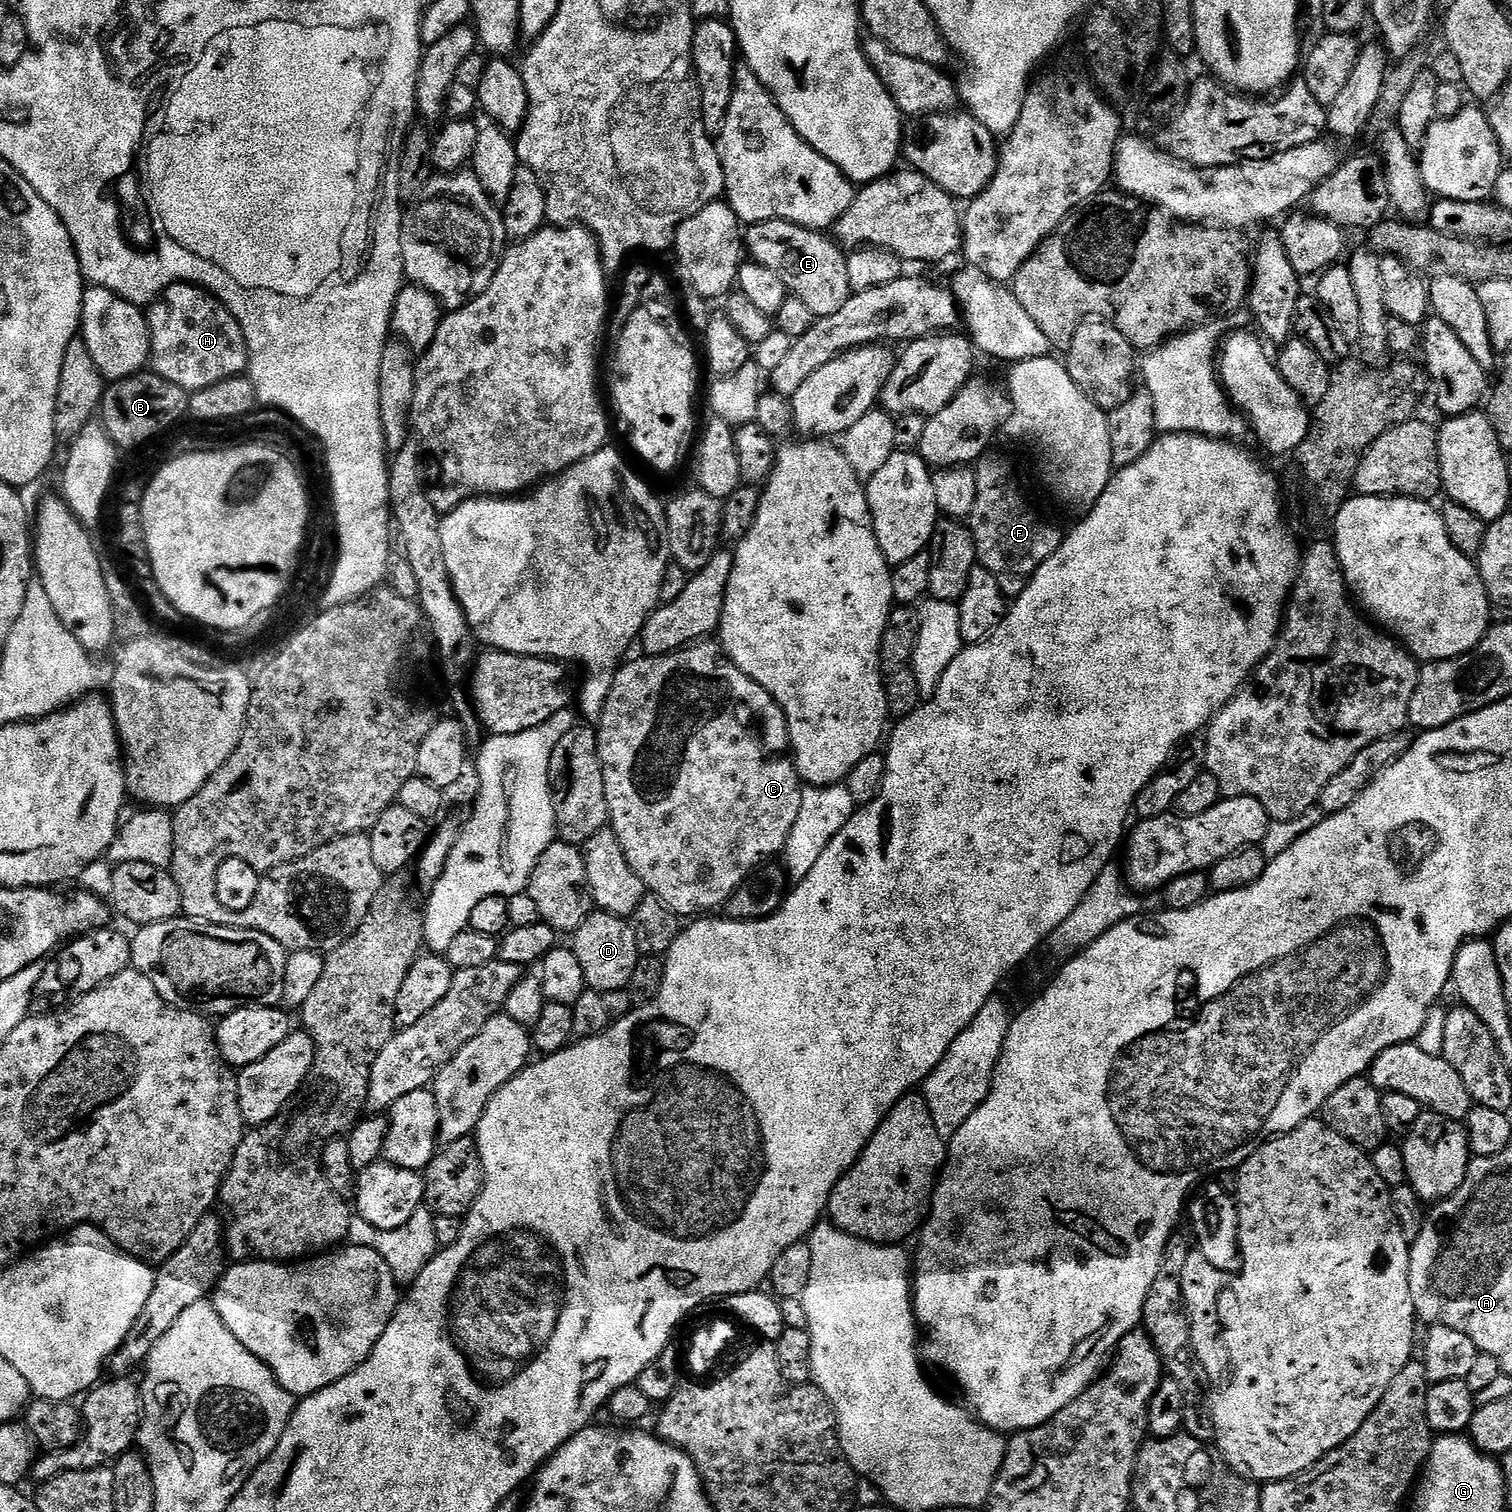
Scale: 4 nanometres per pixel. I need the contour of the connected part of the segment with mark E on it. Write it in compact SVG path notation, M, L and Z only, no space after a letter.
M767 220L747 229L746 252L755 263L766 266L766 270L774 270L789 293L802 298L817 318L842 310L852 297L854 289L850 280L849 253L823 231L803 228L785 220Z

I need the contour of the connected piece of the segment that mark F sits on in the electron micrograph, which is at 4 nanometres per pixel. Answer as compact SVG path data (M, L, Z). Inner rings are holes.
M992 455L981 456L974 465L976 481L978 482L978 498L974 502L970 527L976 543L976 559L979 567L990 570L990 574L994 574L998 586L1002 586L1004 596L1015 598L1022 594L1022 590L1026 590L1026 586L1030 582L1030 578L1034 578L1038 566L1042 566L1042 562L1046 562L1046 558L1050 558L1050 554L1054 554L1058 550L1058 546L1064 541L1065 533L1059 532L1054 525L1047 524L1028 505L1027 498L1012 485L1012 480L1008 477L1007 462Z

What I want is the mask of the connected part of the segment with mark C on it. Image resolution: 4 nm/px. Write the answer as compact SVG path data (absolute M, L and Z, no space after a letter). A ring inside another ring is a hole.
M697 642L697 643L695 643L695 644L689 644L689 645L688 645L688 647L686 647L686 648L680 648L680 649L679 649L679 650L678 650L678 651L676 651L676 652L672 652L672 653L670 653L670 654L669 654L669 655L668 655L668 656L646 656L646 655L641 655L641 656L640 656L640 657L639 657L639 659L640 659L640 660L632 660L632 659L629 659L629 660L628 660L628 661L627 661L627 663L625 663L625 664L624 664L624 665L623 665L623 667L621 667L621 668L620 668L620 669L619 669L619 671L617 671L617 674L616 674L616 677L615 677L615 678L614 678L614 682L613 682L613 683L612 683L612 689L611 689L611 690L610 690L610 694L609 694L609 695L608 695L608 701L607 701L607 702L606 702L606 706L605 706L605 707L604 707L604 712L603 712L603 714L601 714L601 715L600 715L600 718L599 718L599 721L598 721L598 735L599 735L599 738L600 738L600 761L601 761L601 762L602 762L602 778L603 778L603 779L604 779L604 785L605 785L605 786L606 786L606 802L607 802L607 803L608 803L608 818L609 818L609 821L610 821L610 827L611 827L611 829L612 829L612 831L613 831L613 832L616 832L616 833L617 833L617 834L618 834L618 842L622 842L622 846L623 846L623 847L624 847L624 853L625 853L625 854L626 854L626 858L627 858L627 859L628 859L628 861L629 861L629 862L630 862L630 866L631 866L631 867L632 867L632 869L633 869L633 870L634 870L634 874L638 874L638 878L642 878L642 882L643 882L643 883L644 883L644 886L645 886L645 889L647 889L647 891L648 891L648 892L649 892L649 893L651 893L651 895L654 895L654 896L657 896L657 898L659 898L659 899L660 899L660 900L661 900L661 901L662 901L662 902L663 902L663 904L665 904L665 906L667 906L667 908L669 908L669 910L670 910L670 911L671 911L671 912L675 912L675 913L676 913L676 915L677 915L677 916L679 916L679 917L681 917L681 918L687 918L687 916L692 916L692 917L688 917L688 918L696 918L696 917L699 917L699 916L700 916L700 915L701 915L701 914L712 914L712 913L715 913L715 912L712 912L712 911L714 911L714 910L715 910L715 908L720 908L720 909L723 909L723 908L724 908L724 907L725 907L725 905L727 905L727 903L728 903L728 900L729 900L729 899L730 899L730 897L731 897L731 896L733 896L733 895L734 895L734 893L735 893L735 892L737 892L737 891L738 891L738 890L739 890L739 889L740 889L740 888L741 888L741 887L742 887L742 885L744 885L744 884L745 884L745 883L746 883L746 881L747 881L747 880L748 880L748 879L749 879L749 877L751 877L751 875L752 875L752 873L753 873L753 872L755 872L755 871L757 871L757 869L759 869L759 868L760 868L760 867L761 867L761 866L764 866L764 865L767 865L767 864L768 864L768 863L769 863L769 860L770 860L770 858L776 858L776 857L779 857L779 856L780 856L780 855L781 855L781 853L783 853L783 851L784 851L784 847L785 847L785 846L786 846L786 842L787 842L787 841L788 841L788 839L789 839L789 838L790 838L790 830L794 830L794 821L796 821L796 819L798 819L798 810L799 810L799 809L800 809L800 807L801 807L801 806L802 806L802 794L803 794L803 793L804 793L804 788L803 788L803 787L802 787L802 781L801 781L801 779L800 779L800 775L798 775L798 773L796 773L796 766L795 766L795 763L793 763L793 761L792 761L792 760L791 760L791 759L788 759L788 760L771 760L771 758L770 758L770 757L768 757L768 752L767 752L767 750L766 750L766 749L764 749L764 744L765 744L765 746L766 746L766 747L768 747L768 748L769 748L769 750L770 750L770 751L772 751L772 752L780 752L780 751L782 751L782 750L783 750L783 748L784 748L784 751L785 751L785 749L787 749L787 748L788 748L788 747L789 747L789 744L790 744L790 741L789 741L789 739L788 739L788 719L787 719L787 718L785 718L785 716L784 716L784 712L783 712L783 710L782 710L782 709L780 709L780 704L779 704L779 702L778 702L778 701L777 701L777 700L776 700L776 699L774 699L774 697L772 697L772 696L771 696L771 694L769 694L769 693L768 693L768 692L767 692L767 690L766 690L766 689L764 689L764 688L763 688L763 687L762 687L762 686L758 686L758 682L754 682L754 681L753 681L753 680L752 680L752 679L750 679L750 678L749 678L749 676L747 676L747 675L746 675L746 674L742 674L742 670L738 670L738 666L737 666L737 665L736 665L736 663L734 663L734 661L732 661L732 660L731 660L731 658L729 658L729 657L728 657L728 656L727 656L727 654L726 654L726 653L725 653L725 652L724 652L724 650L723 650L723 647L721 647L721 645L720 645L720 644L719 644L719 643L716 643L716 642ZM752 723L756 723L756 724L760 724L760 736L761 736L761 738L762 738L762 739L764 739L764 744L763 744L763 742L762 742L762 741L760 741L760 740L759 740L759 738L758 738L758 737L756 737L756 732L755 732L755 730L754 730L754 729L752 729Z

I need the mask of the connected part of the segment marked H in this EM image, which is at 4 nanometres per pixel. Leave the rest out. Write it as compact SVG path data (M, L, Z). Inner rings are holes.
M172 284L147 309L152 332L151 371L182 386L189 394L210 388L248 371L248 343L236 315L207 288L198 284Z

